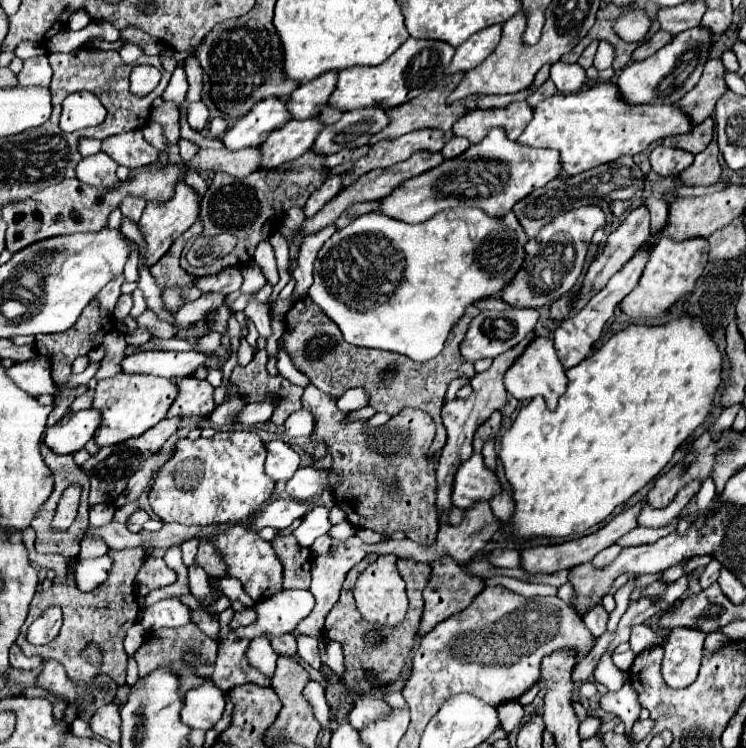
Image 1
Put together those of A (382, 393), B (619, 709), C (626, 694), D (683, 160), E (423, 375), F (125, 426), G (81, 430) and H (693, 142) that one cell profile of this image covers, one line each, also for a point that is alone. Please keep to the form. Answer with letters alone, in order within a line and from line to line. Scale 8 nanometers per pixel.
A E
B C
D
F
G
H

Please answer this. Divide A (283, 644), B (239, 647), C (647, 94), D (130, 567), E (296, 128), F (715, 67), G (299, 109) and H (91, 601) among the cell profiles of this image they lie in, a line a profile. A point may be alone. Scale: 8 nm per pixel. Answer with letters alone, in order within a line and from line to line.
A
B
C
D H
E
F
G

